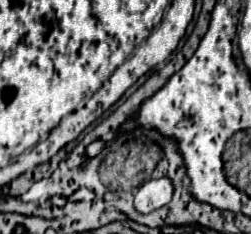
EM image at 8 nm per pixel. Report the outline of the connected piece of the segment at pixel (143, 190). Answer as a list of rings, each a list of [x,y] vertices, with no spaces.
[[[161,177],[161,179],[153,179],[153,181],[147,181],[139,187],[139,191],[135,193],[135,199],[133,199],[133,207],[139,211],[139,213],[151,213],[163,205],[167,205],[173,197],[173,185],[167,177]]]

